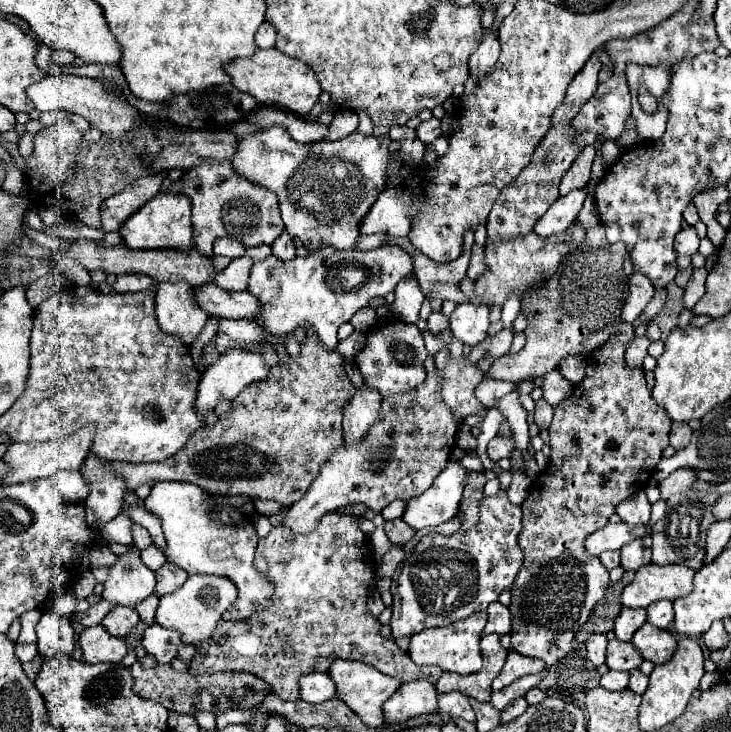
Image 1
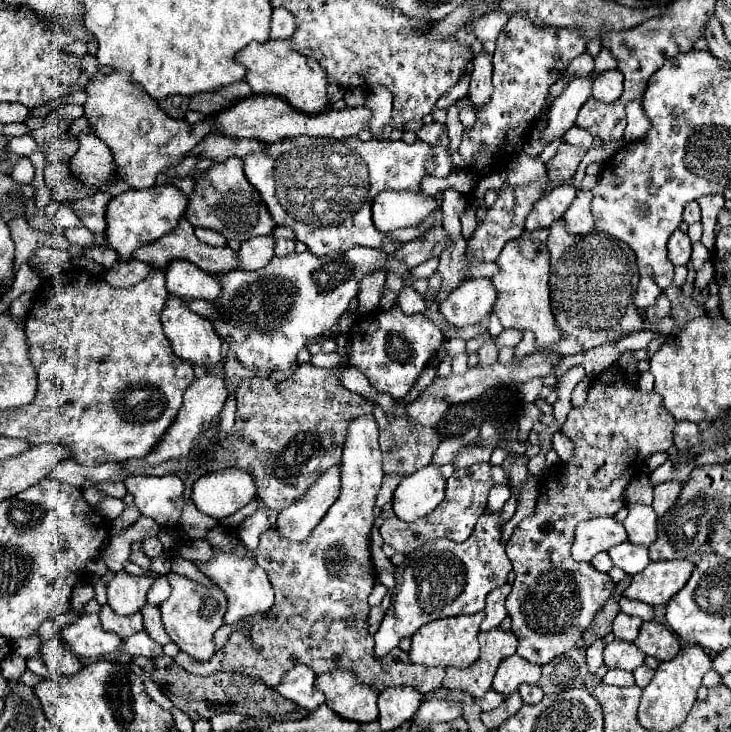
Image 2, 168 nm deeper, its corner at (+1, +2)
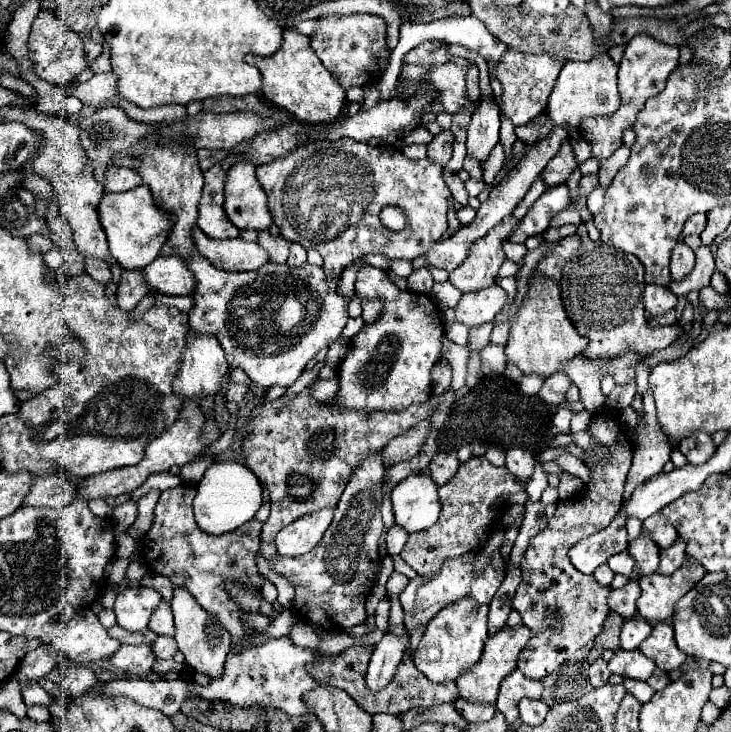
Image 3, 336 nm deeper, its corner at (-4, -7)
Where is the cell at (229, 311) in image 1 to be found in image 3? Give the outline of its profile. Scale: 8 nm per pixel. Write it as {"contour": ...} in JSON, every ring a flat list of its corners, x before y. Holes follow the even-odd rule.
{"contour":[[156,257,146,269,144,279,150,289,170,297,192,297,196,279,182,257]]}

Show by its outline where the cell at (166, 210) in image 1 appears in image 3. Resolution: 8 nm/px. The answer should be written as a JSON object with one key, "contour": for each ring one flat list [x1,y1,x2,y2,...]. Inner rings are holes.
{"contour":[[146,185,134,187,132,191,124,191,118,195,106,195,100,201,100,221,106,231,106,239,110,245,110,255,124,267,124,269,144,269,156,257,162,245,166,243,172,227,174,217,168,215,152,197]]}

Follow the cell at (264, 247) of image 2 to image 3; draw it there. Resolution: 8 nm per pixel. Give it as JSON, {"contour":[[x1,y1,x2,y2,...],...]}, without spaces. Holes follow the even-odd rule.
{"contour":[[260,231,258,233,258,245,268,251,272,263,286,263,290,243,284,237,272,237,268,231]]}

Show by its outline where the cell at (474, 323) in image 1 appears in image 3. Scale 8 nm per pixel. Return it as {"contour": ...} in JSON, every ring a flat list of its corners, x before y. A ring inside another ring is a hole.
{"contour":[[490,285,480,291,464,293,454,309,456,321,466,327,480,327,484,323,490,323,502,311,504,301,506,293,500,285]]}

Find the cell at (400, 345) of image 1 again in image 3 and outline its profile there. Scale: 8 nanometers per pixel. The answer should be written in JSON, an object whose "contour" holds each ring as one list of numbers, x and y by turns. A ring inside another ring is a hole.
{"contour":[[376,267,358,271,356,295,360,299,380,297,384,309,372,325,364,325,352,339,350,351,338,369,340,393,332,403,366,411,402,411,412,403,424,403,432,391,430,371,442,359,444,327,434,301,424,293,400,291]]}

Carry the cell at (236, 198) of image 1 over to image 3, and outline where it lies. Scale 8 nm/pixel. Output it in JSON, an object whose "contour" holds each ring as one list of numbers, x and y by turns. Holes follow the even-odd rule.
{"contour":[[240,161,228,169,224,209,230,223,240,231,266,231,272,225,272,217,266,207,266,193,262,191,250,161]]}

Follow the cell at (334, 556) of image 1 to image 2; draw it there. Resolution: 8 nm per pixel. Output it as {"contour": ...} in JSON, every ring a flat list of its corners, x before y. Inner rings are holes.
{"contour":[[363,414,355,418,349,424,345,448,343,448,343,460,341,460,341,494,335,500,335,504,329,508,325,518,317,524,317,528,309,534,305,542,289,542,281,538,281,534,273,528,265,530,261,534,259,546,257,546,257,564,267,572,269,582,275,590,275,606,277,606,277,618,271,620,269,616,255,624,251,630,237,630,231,634,229,642,213,656,211,662,197,662,185,652,179,652,175,656,175,662,185,668,191,674,197,676,209,676,215,672,239,672,261,678,267,686,277,686,287,670,291,670,297,664,309,666,315,674,331,672,333,668,349,670,357,676,359,682,371,686,377,692,383,692,391,686,413,686,425,692,433,692,441,686,445,668,427,668,421,664,413,664,409,660,407,652,395,648,384,658,373,656,373,636,369,634,367,614,369,604,367,596,373,590,375,584,375,570,371,564,371,552,369,552,369,532,373,528,373,508,375,500,381,488,383,480,383,468,381,468,381,448,379,448,379,428,373,414]]}

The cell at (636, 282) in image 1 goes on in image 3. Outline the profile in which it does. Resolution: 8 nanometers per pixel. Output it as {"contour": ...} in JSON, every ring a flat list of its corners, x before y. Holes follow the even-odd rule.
{"contour":[[654,283,646,285,642,299,644,299,646,311,652,317,662,315,662,313,666,313,666,311,670,311,670,309,676,307,676,295,670,289,666,289,662,285,654,285]]}

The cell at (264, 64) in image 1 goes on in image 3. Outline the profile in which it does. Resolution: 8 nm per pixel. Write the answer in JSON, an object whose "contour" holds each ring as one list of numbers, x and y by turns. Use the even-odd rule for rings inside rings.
{"contour":[[286,29,284,41,274,55,270,57,246,55,246,63,254,65,262,73,262,95,270,105,288,111,302,123,318,125,318,123,332,123,334,119,338,119,346,103,346,91,314,55,310,47,310,37,296,35,294,29]]}

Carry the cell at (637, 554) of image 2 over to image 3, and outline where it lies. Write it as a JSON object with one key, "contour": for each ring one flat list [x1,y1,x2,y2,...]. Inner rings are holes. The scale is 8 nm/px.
{"contour":[[626,551,624,553,618,553,618,555,612,555,608,559,608,567,614,571,614,573,622,573,630,579,638,579,638,571,636,571,636,561,632,555,628,555]]}

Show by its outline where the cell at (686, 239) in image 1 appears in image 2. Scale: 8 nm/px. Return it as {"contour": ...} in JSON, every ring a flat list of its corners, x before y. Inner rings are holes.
{"contour":[[675,230,675,234,671,234,669,238,669,260,675,266,685,266,691,258,691,240,685,232]]}

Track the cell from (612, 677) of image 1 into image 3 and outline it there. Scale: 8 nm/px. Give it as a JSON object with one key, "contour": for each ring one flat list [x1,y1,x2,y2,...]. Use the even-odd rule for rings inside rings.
{"contour":[[624,679,622,681,622,685,626,687,626,691,630,693,630,695,636,695,636,699,640,701,640,703,646,703,652,695,654,695,654,691,652,691,652,687,646,683,646,681,634,681,634,679]]}

